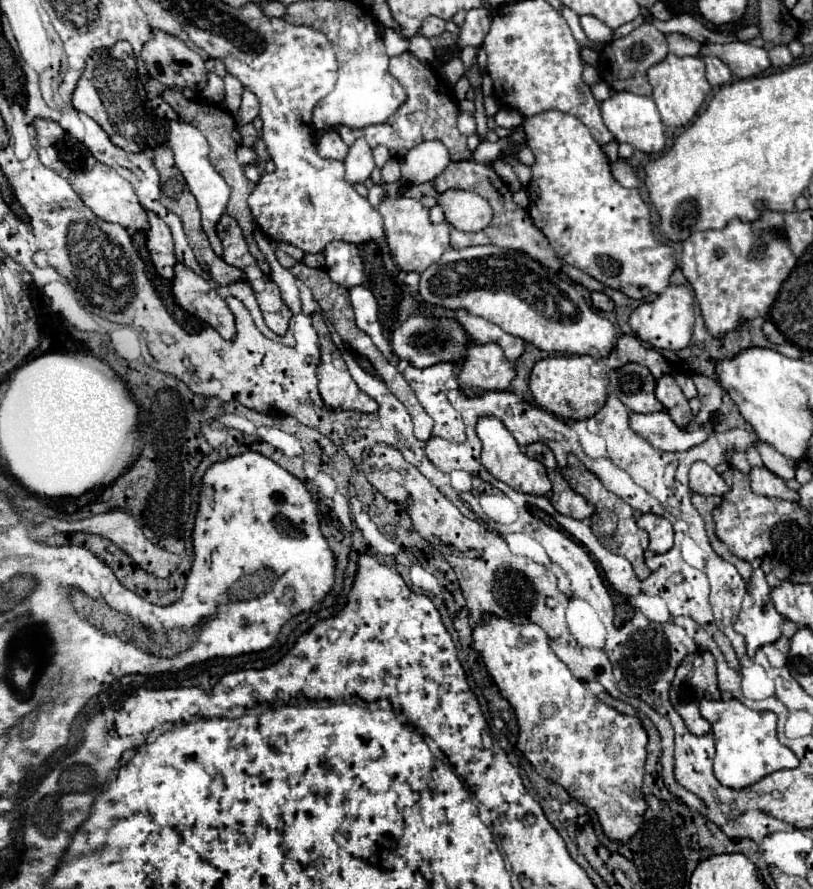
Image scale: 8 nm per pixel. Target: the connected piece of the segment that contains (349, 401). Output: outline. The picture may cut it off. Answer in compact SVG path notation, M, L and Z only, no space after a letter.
M314 313L312 315L312 327L316 329L318 337L320 337L320 365L318 365L318 381L320 381L320 395L324 399L324 405L330 409L330 411L346 411L346 409L352 409L352 411L360 411L360 413L376 413L378 411L378 405L372 397L368 397L366 393L362 393L358 389L358 385L354 383L340 351L336 349L336 345L332 343L330 335L328 335L328 327L322 319L320 313Z

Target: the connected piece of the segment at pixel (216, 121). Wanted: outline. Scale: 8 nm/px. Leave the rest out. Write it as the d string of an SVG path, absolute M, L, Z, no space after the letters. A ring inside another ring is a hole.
M166 89L166 91L162 93L162 99L178 113L178 117L180 117L184 123L192 123L192 125L198 127L198 129L202 131L202 135L208 139L208 143L210 143L210 155L208 155L208 157L210 157L210 163L212 163L212 167L224 177L224 181L228 183L228 187L232 189L230 201L228 201L228 205L226 205L226 213L238 221L238 225L240 225L240 229L242 229L242 235L244 235L244 239L246 239L246 245L248 245L250 255L258 261L260 269L268 275L268 273L270 273L270 267L268 267L264 255L258 251L256 243L252 241L254 219L252 219L252 213L250 213L250 209L248 209L246 199L248 199L248 195L254 191L254 183L244 177L242 167L240 167L240 163L236 161L236 147L238 147L238 145L236 145L236 141L234 141L232 135L230 135L232 129L234 129L234 117L230 117L230 113L226 113L226 111L224 111L222 107L218 107L218 105L198 103L198 101L186 99L180 89Z

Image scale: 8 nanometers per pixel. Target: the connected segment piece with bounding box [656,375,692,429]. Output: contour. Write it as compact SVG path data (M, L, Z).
M664 375L658 379L656 383L656 399L660 403L664 403L664 411L670 415L670 419L686 429L692 421L692 411L690 411L690 405L688 405L688 399L684 397L682 389L678 387L678 383L670 377L670 375Z

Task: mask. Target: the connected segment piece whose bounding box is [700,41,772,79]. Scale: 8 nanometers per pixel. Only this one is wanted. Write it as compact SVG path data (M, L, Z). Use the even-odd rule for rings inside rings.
M728 43L728 45L704 45L700 55L718 57L724 61L732 75L738 79L758 77L772 67L766 49L758 49L752 43Z

